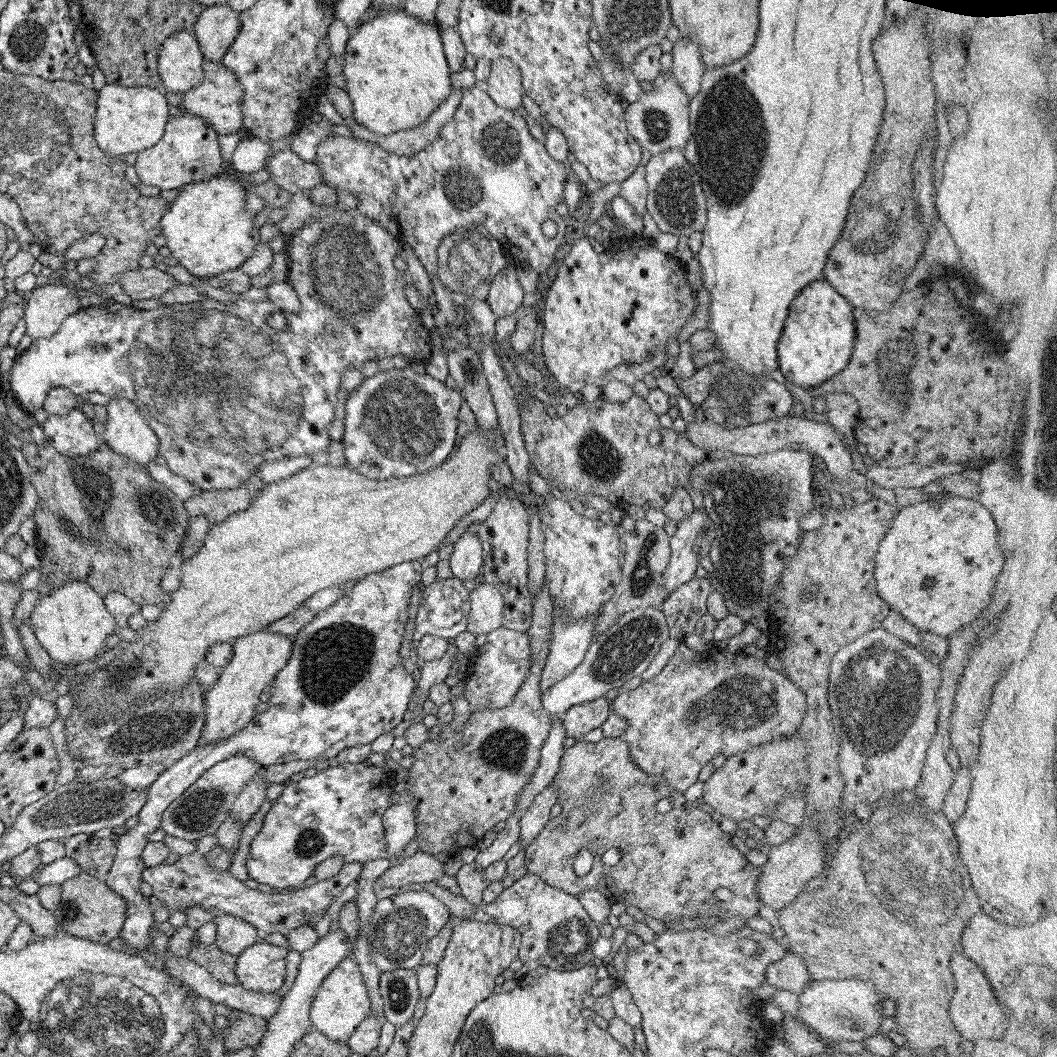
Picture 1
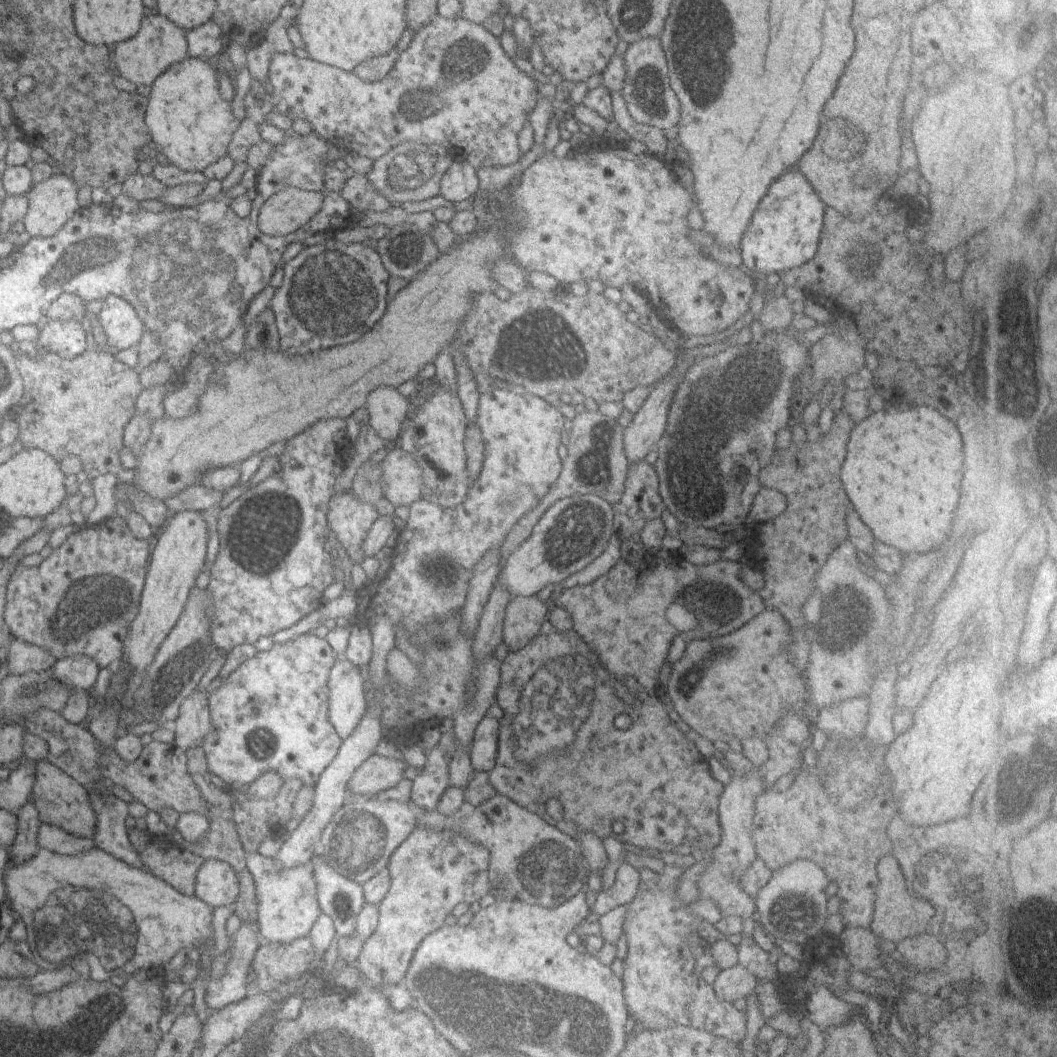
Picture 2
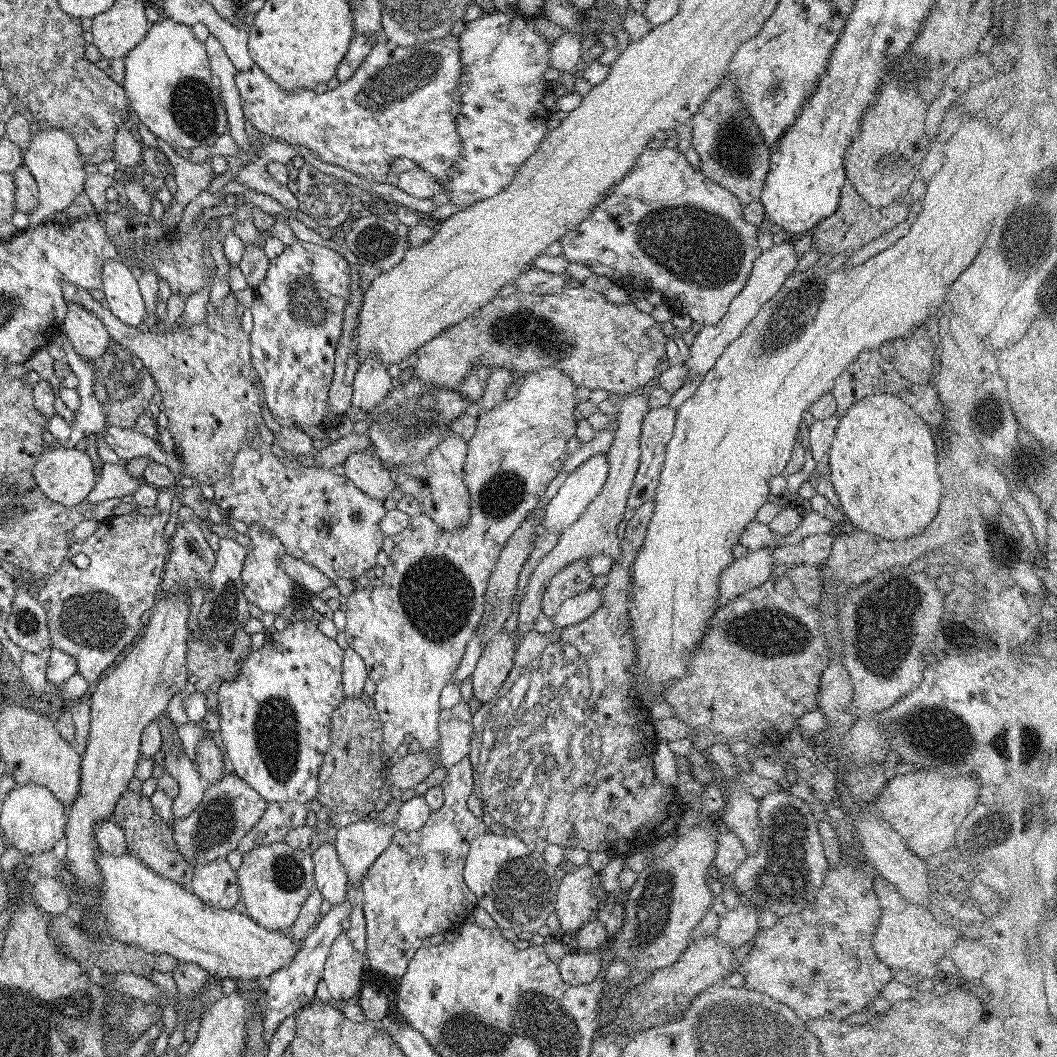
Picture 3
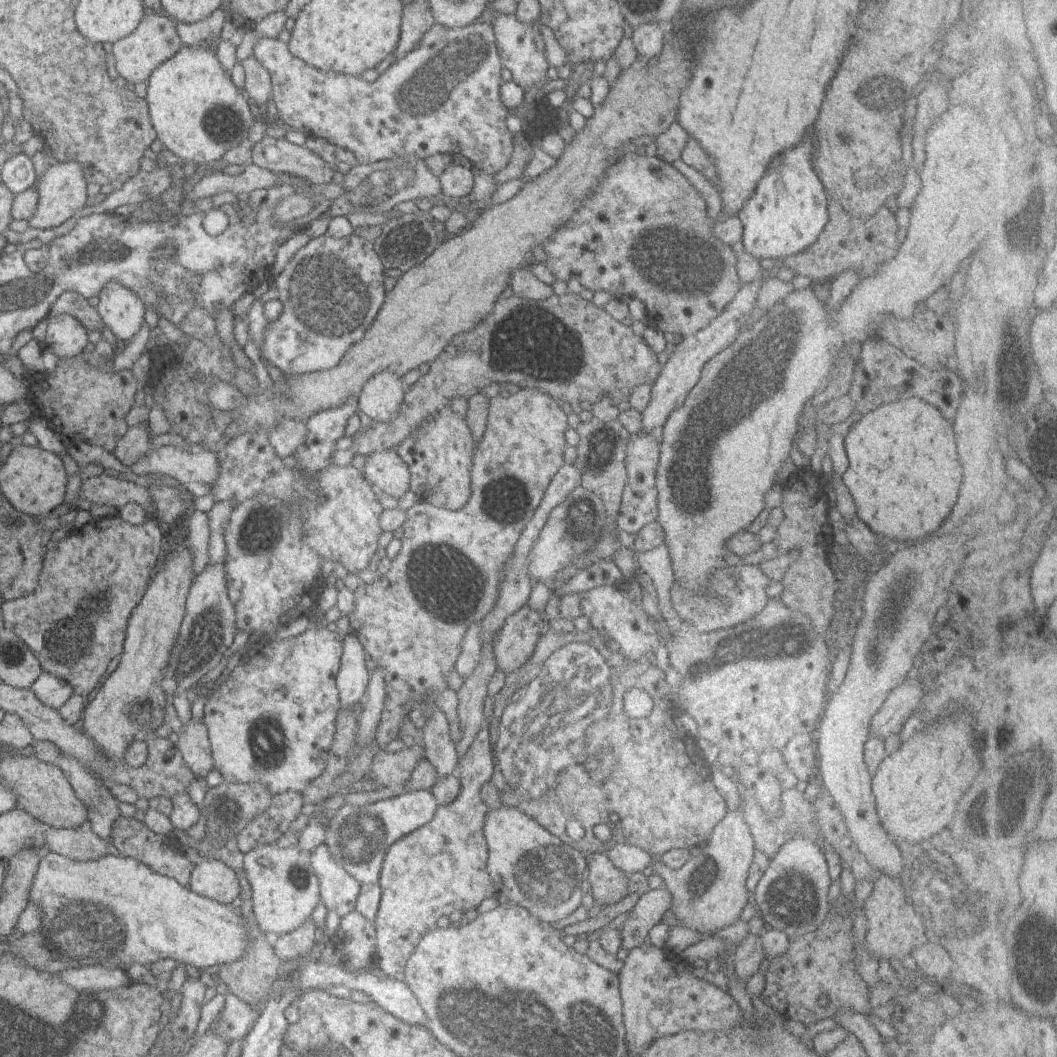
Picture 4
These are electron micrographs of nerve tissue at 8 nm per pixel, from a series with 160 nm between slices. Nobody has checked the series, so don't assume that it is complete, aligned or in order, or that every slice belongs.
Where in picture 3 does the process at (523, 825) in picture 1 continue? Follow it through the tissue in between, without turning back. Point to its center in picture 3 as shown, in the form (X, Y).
(416, 886)

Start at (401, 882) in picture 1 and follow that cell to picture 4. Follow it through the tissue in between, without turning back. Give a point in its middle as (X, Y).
(387, 768)

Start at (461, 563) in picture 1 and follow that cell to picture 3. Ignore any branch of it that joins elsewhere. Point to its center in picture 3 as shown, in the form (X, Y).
(372, 381)

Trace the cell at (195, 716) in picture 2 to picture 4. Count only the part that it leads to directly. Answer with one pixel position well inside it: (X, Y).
(193, 742)

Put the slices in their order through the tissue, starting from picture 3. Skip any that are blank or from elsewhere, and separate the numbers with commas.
3, 4, 2, 1

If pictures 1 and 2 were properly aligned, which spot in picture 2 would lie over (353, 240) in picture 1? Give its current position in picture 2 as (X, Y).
(303, 145)

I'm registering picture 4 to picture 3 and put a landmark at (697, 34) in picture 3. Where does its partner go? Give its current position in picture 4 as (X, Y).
(680, 47)

